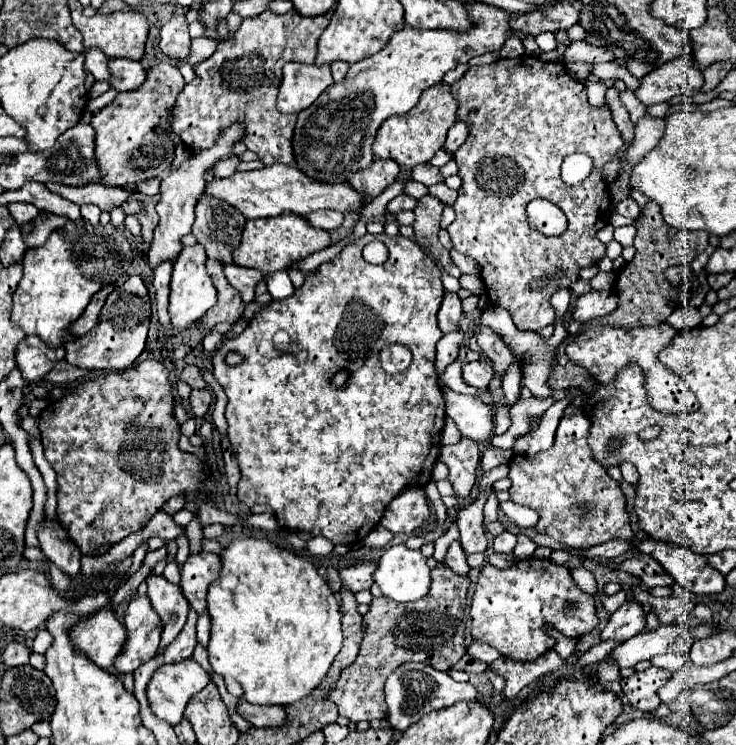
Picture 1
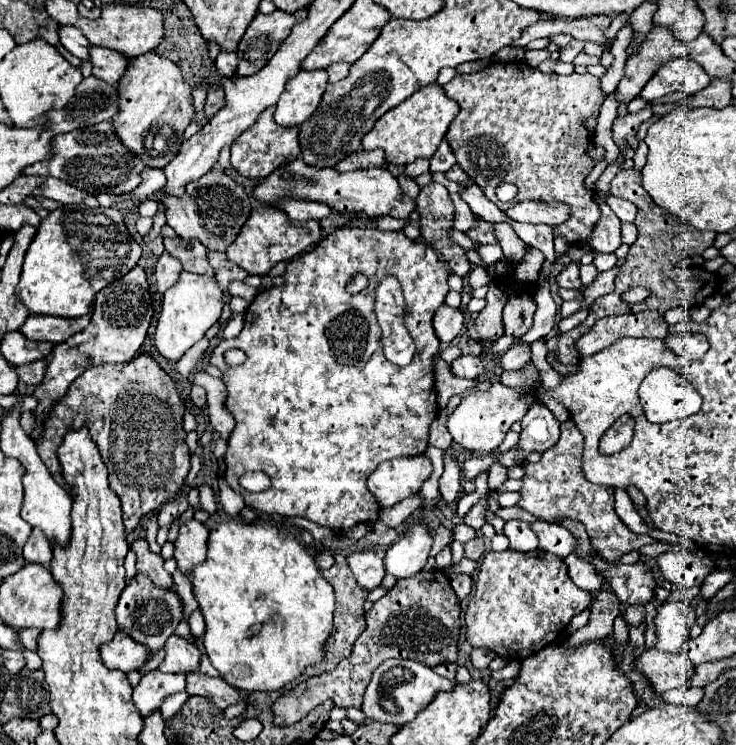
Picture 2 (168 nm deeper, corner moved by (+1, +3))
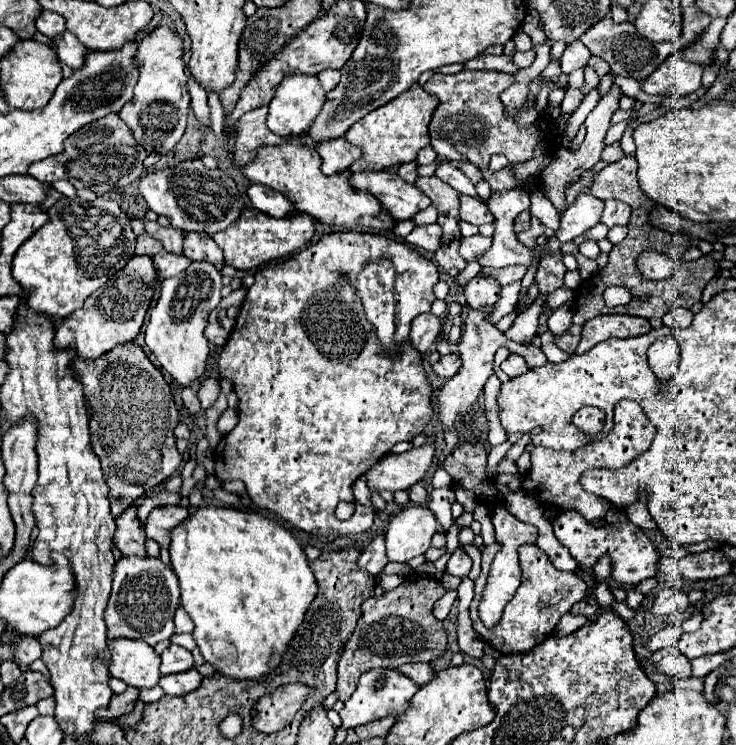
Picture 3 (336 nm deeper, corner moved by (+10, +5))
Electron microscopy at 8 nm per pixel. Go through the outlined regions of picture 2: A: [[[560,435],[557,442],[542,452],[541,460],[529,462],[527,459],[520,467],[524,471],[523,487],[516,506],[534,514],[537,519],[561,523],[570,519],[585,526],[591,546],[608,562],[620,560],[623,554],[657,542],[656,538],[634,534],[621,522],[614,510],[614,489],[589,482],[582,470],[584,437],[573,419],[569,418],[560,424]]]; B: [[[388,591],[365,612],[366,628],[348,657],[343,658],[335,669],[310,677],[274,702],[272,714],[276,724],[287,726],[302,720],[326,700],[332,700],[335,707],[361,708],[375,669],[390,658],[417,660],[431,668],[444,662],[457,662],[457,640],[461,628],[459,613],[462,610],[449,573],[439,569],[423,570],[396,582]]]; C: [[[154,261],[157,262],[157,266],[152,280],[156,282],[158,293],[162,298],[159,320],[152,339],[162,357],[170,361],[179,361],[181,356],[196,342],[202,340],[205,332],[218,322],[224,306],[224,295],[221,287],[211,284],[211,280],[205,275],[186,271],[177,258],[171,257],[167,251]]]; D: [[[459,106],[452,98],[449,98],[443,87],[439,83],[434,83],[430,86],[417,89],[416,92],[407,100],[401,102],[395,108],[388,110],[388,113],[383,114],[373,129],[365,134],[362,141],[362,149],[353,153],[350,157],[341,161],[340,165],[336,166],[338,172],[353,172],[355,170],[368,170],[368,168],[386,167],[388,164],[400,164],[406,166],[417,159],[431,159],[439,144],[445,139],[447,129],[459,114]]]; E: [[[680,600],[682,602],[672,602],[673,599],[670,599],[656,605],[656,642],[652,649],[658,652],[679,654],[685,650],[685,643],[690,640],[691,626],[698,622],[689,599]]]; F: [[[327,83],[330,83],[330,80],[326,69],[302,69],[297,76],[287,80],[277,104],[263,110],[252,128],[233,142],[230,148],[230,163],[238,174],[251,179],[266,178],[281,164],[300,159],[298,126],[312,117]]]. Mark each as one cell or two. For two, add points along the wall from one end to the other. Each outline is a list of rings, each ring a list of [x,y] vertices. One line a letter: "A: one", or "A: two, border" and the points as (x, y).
A: one
B: one
C: two, border (183, 268), (179, 272), (178, 277), (162, 295)
D: two, border (361, 149), (380, 148), (388, 163)
E: one
F: two, border (276, 105), (273, 118), (283, 126), (297, 126)

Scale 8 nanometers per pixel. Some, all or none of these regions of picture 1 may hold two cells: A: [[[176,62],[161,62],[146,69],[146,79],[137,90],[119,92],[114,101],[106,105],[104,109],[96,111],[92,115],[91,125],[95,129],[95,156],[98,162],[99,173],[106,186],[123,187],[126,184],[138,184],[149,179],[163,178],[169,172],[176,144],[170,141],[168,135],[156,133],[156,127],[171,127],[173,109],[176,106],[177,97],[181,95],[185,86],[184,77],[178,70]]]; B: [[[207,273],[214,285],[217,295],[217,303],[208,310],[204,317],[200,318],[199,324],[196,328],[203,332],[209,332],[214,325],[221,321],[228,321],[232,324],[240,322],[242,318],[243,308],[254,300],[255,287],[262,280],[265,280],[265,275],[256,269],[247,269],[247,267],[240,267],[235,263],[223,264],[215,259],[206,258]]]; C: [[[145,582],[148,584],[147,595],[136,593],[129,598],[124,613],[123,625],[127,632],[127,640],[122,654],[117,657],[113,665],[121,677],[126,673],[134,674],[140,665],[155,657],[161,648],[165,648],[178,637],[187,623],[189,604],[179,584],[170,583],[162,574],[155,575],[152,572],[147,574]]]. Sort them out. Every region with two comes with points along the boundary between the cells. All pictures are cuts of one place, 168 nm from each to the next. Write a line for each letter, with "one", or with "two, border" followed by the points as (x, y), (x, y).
A: one
B: two, border (223, 264), (223, 275), (239, 295), (244, 306)
C: two, border (147, 595), (162, 625), (158, 645), (160, 648)

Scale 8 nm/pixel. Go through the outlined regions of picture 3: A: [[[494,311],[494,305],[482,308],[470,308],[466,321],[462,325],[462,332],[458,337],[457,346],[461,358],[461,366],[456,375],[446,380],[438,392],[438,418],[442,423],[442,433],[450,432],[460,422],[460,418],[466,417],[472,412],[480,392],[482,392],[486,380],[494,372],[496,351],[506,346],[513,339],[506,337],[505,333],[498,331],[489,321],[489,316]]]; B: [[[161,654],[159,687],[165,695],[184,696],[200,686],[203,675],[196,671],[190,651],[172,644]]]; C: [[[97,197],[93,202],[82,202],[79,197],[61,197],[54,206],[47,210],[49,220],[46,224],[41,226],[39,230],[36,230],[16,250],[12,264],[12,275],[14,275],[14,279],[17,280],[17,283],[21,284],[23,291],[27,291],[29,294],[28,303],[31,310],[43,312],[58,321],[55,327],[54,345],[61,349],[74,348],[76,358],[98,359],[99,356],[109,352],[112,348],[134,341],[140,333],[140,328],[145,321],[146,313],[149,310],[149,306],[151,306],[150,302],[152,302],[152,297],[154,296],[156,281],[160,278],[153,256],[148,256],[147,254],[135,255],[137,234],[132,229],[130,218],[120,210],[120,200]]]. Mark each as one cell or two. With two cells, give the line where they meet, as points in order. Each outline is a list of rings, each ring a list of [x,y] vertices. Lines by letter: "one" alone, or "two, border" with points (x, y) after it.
A: one
B: two, border (193, 667), (185, 671), (163, 675)
C: two, border (135, 255), (79, 307), (57, 320)

